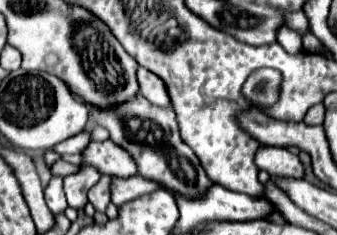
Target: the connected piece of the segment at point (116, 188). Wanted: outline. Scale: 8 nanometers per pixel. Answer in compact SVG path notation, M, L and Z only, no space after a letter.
M138 174L132 178L112 178L112 202L116 206L122 206L124 202L134 200L144 194L150 194L158 188L160 186L156 182L150 182Z

